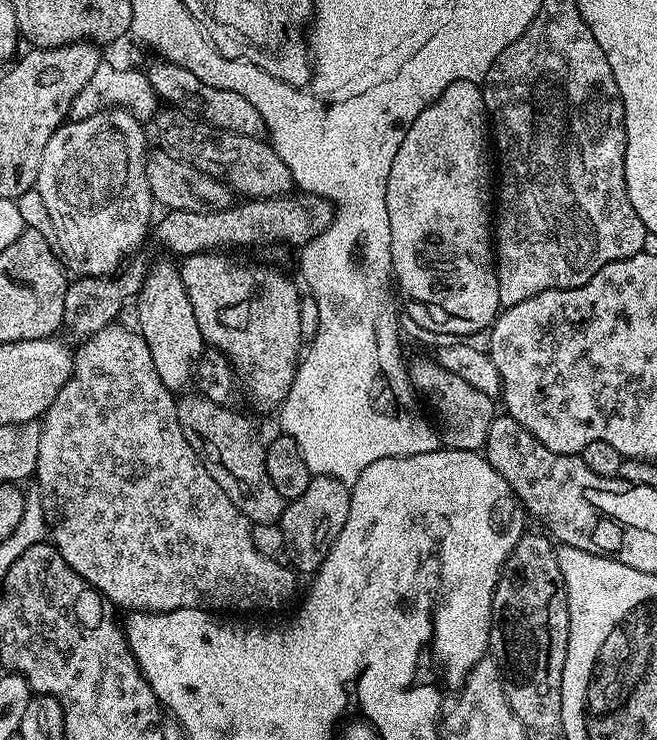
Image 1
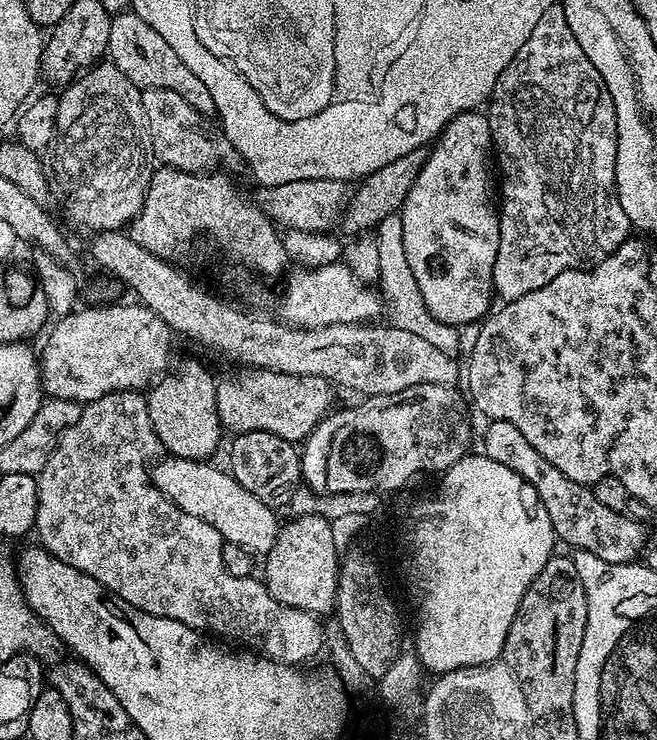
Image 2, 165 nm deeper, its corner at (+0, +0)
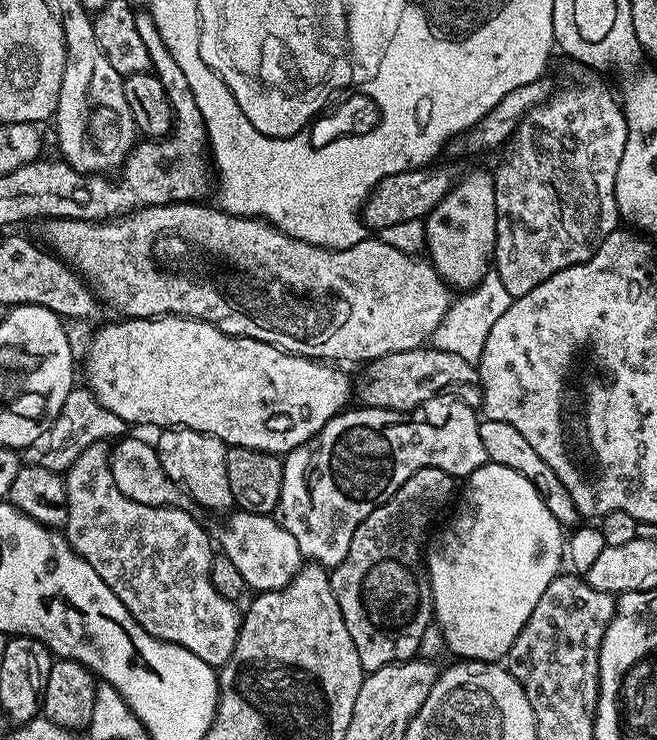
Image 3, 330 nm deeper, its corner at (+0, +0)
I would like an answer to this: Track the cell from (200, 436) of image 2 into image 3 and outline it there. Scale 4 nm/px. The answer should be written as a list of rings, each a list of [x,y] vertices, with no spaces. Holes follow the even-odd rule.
[[[183,426],[163,429],[157,436],[160,437],[154,440],[154,447],[160,453],[162,470],[166,470],[170,479],[186,493],[187,499],[197,500],[212,512],[227,513],[234,504],[226,474],[229,445],[223,444],[216,436]]]

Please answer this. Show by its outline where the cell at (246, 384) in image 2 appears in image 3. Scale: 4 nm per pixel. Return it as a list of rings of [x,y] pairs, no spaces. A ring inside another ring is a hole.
[[[433,346],[386,354],[377,360],[367,361],[365,368],[368,369],[364,372],[359,403],[366,408],[410,412],[441,394],[459,398],[474,409],[479,409],[483,401],[479,367]]]

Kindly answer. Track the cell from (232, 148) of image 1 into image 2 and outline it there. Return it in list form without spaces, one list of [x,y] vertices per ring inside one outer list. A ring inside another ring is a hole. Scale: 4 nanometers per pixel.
[[[146,88],[141,91],[140,97],[142,98],[142,110],[146,114],[146,126],[152,143],[152,155],[163,167],[177,168],[183,172],[214,172],[221,167],[220,160],[235,161],[237,159],[232,145],[222,142],[219,131],[211,132],[204,125],[207,124],[205,117],[201,116],[198,110],[194,110],[194,106],[190,106],[190,102],[186,102],[186,98],[174,94],[174,90]]]

